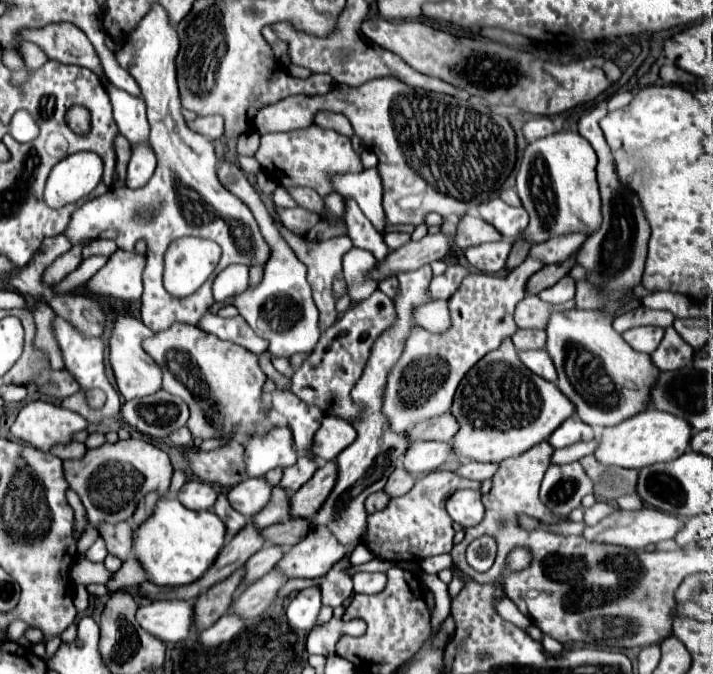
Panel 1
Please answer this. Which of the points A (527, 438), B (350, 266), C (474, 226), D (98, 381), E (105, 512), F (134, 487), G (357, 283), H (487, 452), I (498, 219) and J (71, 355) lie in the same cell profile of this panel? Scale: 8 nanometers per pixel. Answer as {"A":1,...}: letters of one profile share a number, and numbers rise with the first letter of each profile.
{"A":1,"B":2,"C":3,"D":4,"E":5,"F":5,"G":2,"H":1,"I":6,"J":4}

